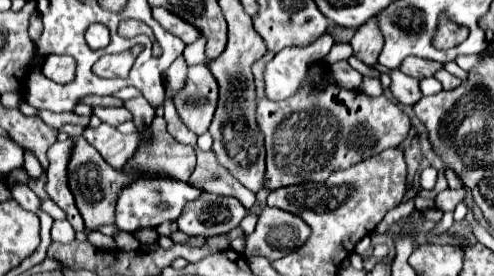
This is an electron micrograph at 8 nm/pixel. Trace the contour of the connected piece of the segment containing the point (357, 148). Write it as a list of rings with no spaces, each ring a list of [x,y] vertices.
[[[267,53],[261,61],[257,61],[253,65],[253,75],[255,75],[255,85],[257,85],[257,125],[265,135],[265,149],[267,149],[265,189],[275,191],[279,187],[289,187],[295,183],[327,181],[327,177],[331,173],[343,171],[343,169],[359,163],[361,159],[365,159],[369,155],[377,155],[389,147],[397,147],[407,139],[411,121],[393,101],[389,101],[385,95],[369,97],[357,89],[349,91],[335,83],[325,85],[327,71],[325,71],[325,65],[321,65],[321,63],[309,65],[307,83],[295,97],[289,97],[279,103],[267,99],[265,89],[263,89],[263,69],[271,61],[271,57],[273,57],[273,53]]]

